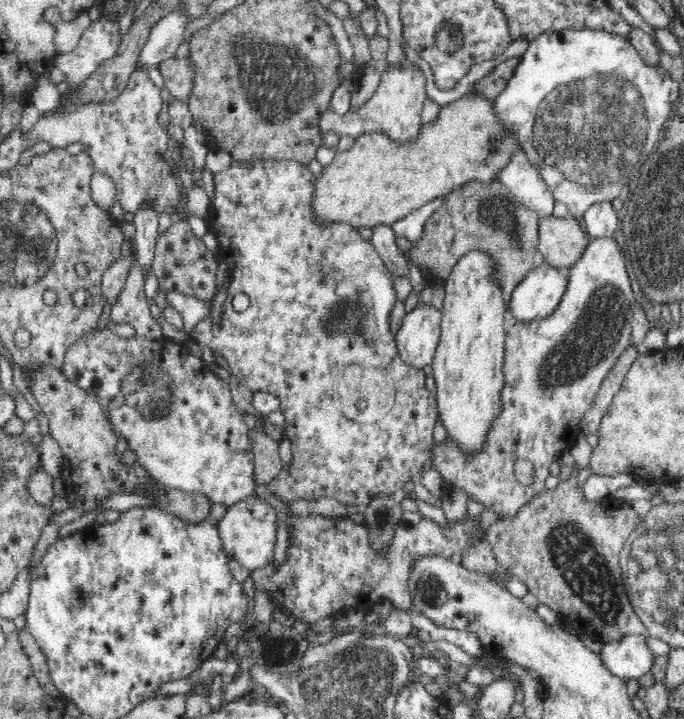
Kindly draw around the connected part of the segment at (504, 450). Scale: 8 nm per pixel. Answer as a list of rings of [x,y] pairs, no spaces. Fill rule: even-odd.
[[[596,238],[591,239],[586,251],[582,254],[582,257],[578,259],[567,271],[569,277],[569,283],[560,301],[560,306],[554,310],[554,313],[544,319],[535,319],[532,321],[522,321],[512,324],[510,328],[505,330],[505,344],[504,344],[504,362],[503,373],[505,376],[505,384],[502,389],[502,402],[503,409],[498,417],[492,421],[491,428],[487,432],[487,440],[484,441],[484,446],[478,454],[466,454],[465,450],[460,448],[460,445],[456,444],[456,441],[447,436],[446,442],[442,442],[442,446],[438,446],[434,450],[434,464],[438,468],[438,472],[443,476],[445,482],[450,482],[462,490],[466,490],[476,502],[484,502],[484,506],[496,514],[502,514],[504,518],[514,519],[514,514],[519,512],[531,498],[534,498],[535,493],[542,492],[544,490],[544,480],[548,478],[548,468],[550,464],[556,461],[561,453],[570,451],[577,436],[580,434],[581,420],[585,415],[585,412],[589,410],[590,406],[596,398],[598,388],[601,387],[601,382],[605,378],[606,374],[613,368],[614,363],[618,360],[618,357],[629,347],[630,345],[630,332],[632,332],[632,320],[636,311],[636,299],[632,293],[630,287],[630,279],[626,273],[626,265],[624,265],[624,256],[618,248],[618,244],[611,238]],[[518,460],[526,460],[532,464],[534,468],[534,478],[530,484],[522,484],[516,478],[516,462]]]

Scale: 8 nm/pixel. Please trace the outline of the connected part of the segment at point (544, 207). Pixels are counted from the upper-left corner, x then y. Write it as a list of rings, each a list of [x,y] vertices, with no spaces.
[[[521,150],[497,173],[495,180],[506,186],[519,204],[535,211],[540,218],[553,214],[554,196],[538,169],[534,168]]]

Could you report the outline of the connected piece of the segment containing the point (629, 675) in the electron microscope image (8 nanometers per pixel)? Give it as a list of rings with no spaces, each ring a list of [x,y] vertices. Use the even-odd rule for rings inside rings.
[[[628,635],[617,641],[607,641],[602,650],[602,663],[610,673],[624,680],[638,680],[651,672],[656,655],[650,651],[647,635]]]

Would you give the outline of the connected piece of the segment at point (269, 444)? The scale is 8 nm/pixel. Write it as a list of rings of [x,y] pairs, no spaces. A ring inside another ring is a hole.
[[[262,430],[249,433],[250,446],[254,460],[254,474],[257,484],[269,483],[279,475],[282,462],[279,456],[278,442]]]

